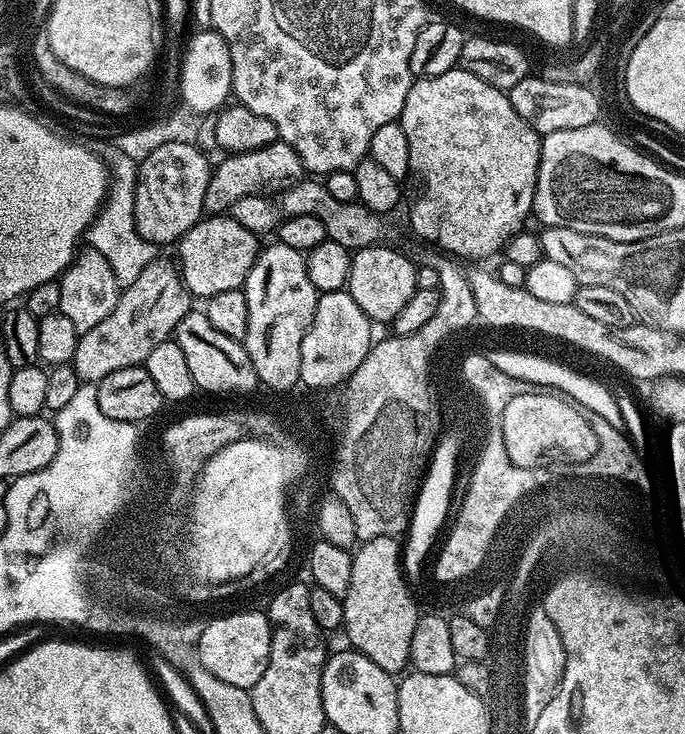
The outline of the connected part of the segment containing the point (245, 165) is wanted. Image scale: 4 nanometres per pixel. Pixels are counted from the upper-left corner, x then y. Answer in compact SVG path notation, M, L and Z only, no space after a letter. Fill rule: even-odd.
M277 140L262 150L229 153L216 168L211 171L206 186L203 206L207 215L223 215L239 198L259 195L260 193L276 194L291 187L303 179L304 171L298 154L287 143Z

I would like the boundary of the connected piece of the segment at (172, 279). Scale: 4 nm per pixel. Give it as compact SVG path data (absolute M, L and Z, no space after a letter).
M153 260L142 274L138 274L136 281L123 285L114 310L110 310L110 314L102 318L94 330L81 335L71 362L81 381L95 385L106 378L106 374L114 374L114 370L143 365L150 350L169 339L178 322L193 307L193 297L184 287L177 269L163 264L162 260Z

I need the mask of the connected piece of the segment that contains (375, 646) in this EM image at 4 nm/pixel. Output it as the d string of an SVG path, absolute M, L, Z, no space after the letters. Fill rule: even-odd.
M384 536L363 541L355 549L350 570L350 586L342 597L344 624L348 643L389 674L403 673L409 667L410 638L418 619L416 604L404 585L402 544L397 537Z

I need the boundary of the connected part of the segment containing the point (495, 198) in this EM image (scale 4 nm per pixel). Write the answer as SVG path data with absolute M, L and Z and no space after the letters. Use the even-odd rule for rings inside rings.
M454 67L446 70L446 74L437 76L421 76L413 79L410 90L406 94L406 102L402 106L402 114L398 123L402 130L406 130L406 142L410 146L410 180L416 183L416 193L412 196L412 205L408 208L408 220L412 228L424 240L437 244L441 253L452 258L465 256L468 262L480 262L483 256L492 256L499 253L512 236L517 236L525 227L524 224L533 215L532 203L534 202L534 190L538 178L538 166L540 165L541 135L535 132L528 123L514 110L514 106L508 100L508 93L502 89L496 89L488 85L482 78L468 73L462 67Z

